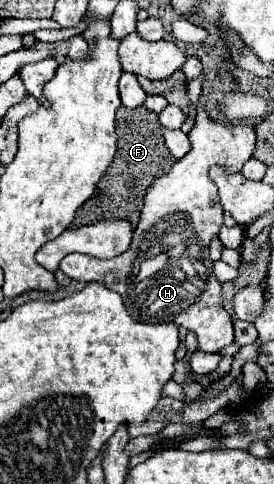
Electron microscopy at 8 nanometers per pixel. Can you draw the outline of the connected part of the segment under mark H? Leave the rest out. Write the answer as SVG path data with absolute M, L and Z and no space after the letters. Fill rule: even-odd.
M198 100L196 126L190 132L190 142L192 142L190 152L182 160L178 160L166 176L158 178L148 188L146 198L144 198L142 216L140 216L140 222L136 226L136 232L134 232L132 248L128 252L124 252L116 258L110 258L110 260L100 260L100 258L92 258L92 256L84 256L84 254L68 254L60 262L60 270L72 280L100 282L106 288L118 292L124 298L128 312L136 320L146 322L146 324L174 322L178 326L184 326L188 332L196 334L200 350L218 352L220 348L232 344L234 330L232 330L232 316L222 306L222 286L214 278L212 260L208 256L208 246L224 222L220 198L216 196L216 184L208 178L208 170L210 170L210 166L218 164L218 166L226 166L230 172L240 172L242 166L254 154L256 130L250 124L230 124L230 122L212 120L206 112L206 102ZM158 254L166 256L168 260L170 258L186 258L186 268L142 268L142 260L156 258Z

